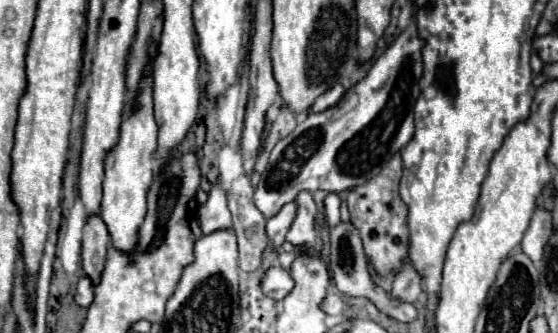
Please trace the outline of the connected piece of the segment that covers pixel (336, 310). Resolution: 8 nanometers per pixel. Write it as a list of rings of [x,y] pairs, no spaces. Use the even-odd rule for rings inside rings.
[[[329,292],[329,294],[327,294],[327,298],[323,300],[323,310],[325,310],[327,314],[339,316],[339,314],[343,314],[343,312],[345,312],[345,302],[343,302],[343,298],[341,298],[339,294]]]

